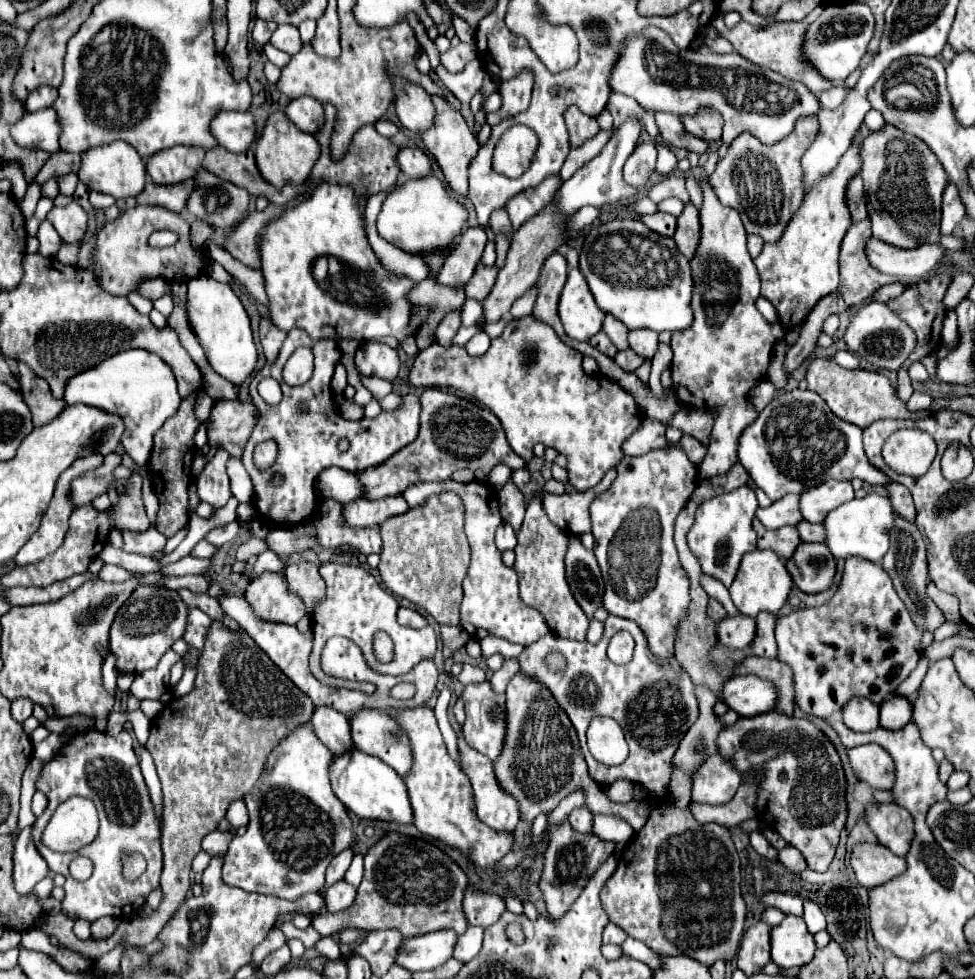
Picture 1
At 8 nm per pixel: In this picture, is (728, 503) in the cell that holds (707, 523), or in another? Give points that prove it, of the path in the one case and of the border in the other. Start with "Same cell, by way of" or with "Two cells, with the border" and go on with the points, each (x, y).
Same cell, by way of (726, 520)

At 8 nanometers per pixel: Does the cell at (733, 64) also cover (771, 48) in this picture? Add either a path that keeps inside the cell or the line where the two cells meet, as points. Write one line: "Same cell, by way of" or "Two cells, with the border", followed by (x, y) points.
Two cells, with the border (733, 52), (739, 53), (757, 66), (780, 73), (786, 79), (793, 79), (794, 81), (804, 83), (814, 95), (819, 96)

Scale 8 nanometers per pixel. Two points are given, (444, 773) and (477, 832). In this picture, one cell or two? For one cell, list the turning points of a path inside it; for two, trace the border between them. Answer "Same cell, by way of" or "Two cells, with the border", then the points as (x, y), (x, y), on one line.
Same cell, by way of (437, 805), (465, 828)

